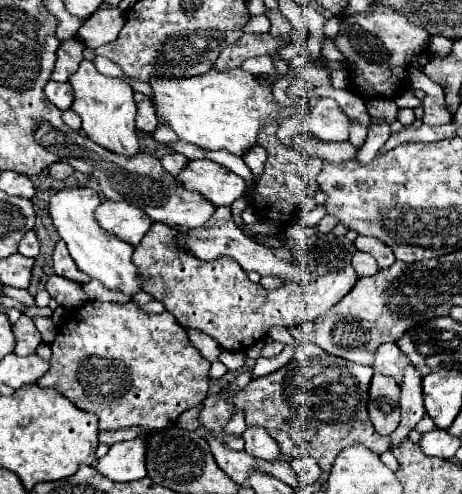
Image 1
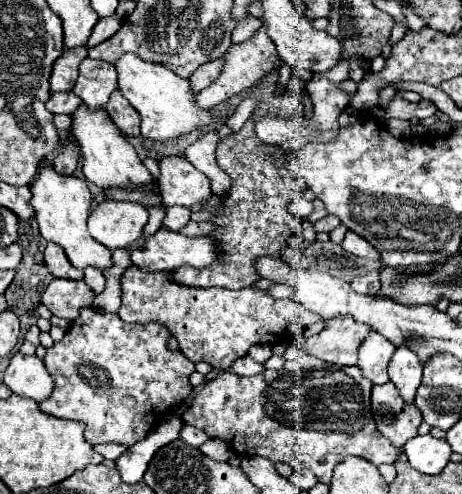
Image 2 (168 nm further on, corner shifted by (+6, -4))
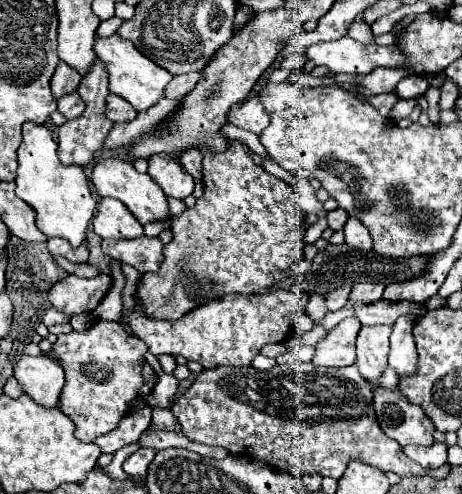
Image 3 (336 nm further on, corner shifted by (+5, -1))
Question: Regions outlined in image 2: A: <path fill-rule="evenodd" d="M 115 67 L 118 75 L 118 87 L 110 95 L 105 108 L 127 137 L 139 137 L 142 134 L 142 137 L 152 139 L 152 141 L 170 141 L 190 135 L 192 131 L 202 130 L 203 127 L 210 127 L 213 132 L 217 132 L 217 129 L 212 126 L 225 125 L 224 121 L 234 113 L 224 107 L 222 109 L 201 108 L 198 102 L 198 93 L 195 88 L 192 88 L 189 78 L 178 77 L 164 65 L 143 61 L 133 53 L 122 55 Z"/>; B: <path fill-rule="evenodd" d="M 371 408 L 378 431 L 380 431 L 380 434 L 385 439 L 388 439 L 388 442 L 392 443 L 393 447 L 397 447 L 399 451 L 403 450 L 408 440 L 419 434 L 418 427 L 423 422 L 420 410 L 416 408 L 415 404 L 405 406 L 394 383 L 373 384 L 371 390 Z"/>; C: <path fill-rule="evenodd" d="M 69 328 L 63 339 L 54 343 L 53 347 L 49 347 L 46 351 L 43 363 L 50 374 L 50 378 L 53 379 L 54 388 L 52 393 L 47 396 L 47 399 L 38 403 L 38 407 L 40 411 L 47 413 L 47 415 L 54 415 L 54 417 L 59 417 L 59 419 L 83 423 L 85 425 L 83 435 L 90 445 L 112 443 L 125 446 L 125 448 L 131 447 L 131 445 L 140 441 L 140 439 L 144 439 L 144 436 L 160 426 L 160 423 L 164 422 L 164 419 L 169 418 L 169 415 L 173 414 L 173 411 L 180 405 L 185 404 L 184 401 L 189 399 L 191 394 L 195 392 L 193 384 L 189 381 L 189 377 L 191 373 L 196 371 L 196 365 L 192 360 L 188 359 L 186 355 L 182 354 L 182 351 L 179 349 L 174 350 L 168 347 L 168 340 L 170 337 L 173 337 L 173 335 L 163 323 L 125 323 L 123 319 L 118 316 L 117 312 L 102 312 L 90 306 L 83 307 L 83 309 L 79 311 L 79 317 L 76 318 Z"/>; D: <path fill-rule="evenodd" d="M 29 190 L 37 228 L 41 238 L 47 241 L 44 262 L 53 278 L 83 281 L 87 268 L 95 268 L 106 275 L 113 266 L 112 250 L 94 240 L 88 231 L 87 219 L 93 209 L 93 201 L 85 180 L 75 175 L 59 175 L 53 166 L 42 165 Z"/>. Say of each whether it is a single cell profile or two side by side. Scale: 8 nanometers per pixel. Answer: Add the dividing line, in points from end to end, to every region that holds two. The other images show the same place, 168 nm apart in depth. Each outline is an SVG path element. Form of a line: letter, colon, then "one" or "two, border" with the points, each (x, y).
A: two, border (117, 87), (139, 114), (139, 130), (141, 133)
B: one
C: one
D: two, border (47, 242), (51, 241), (58, 245), (67, 259), (83, 272)

